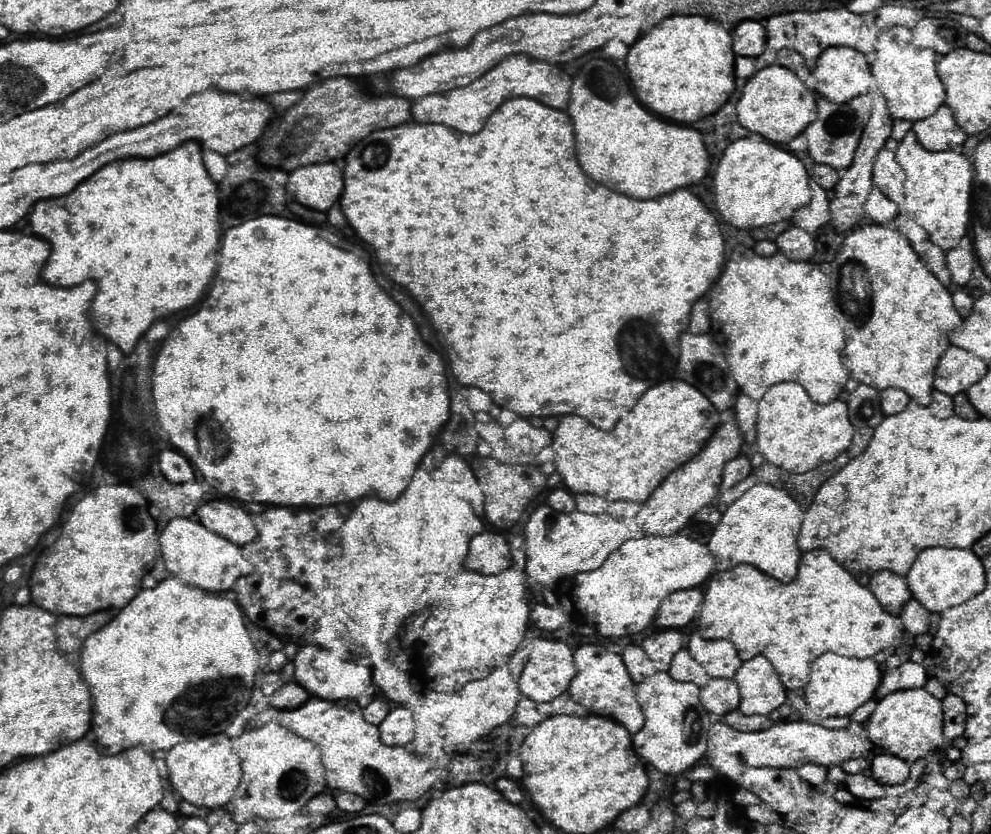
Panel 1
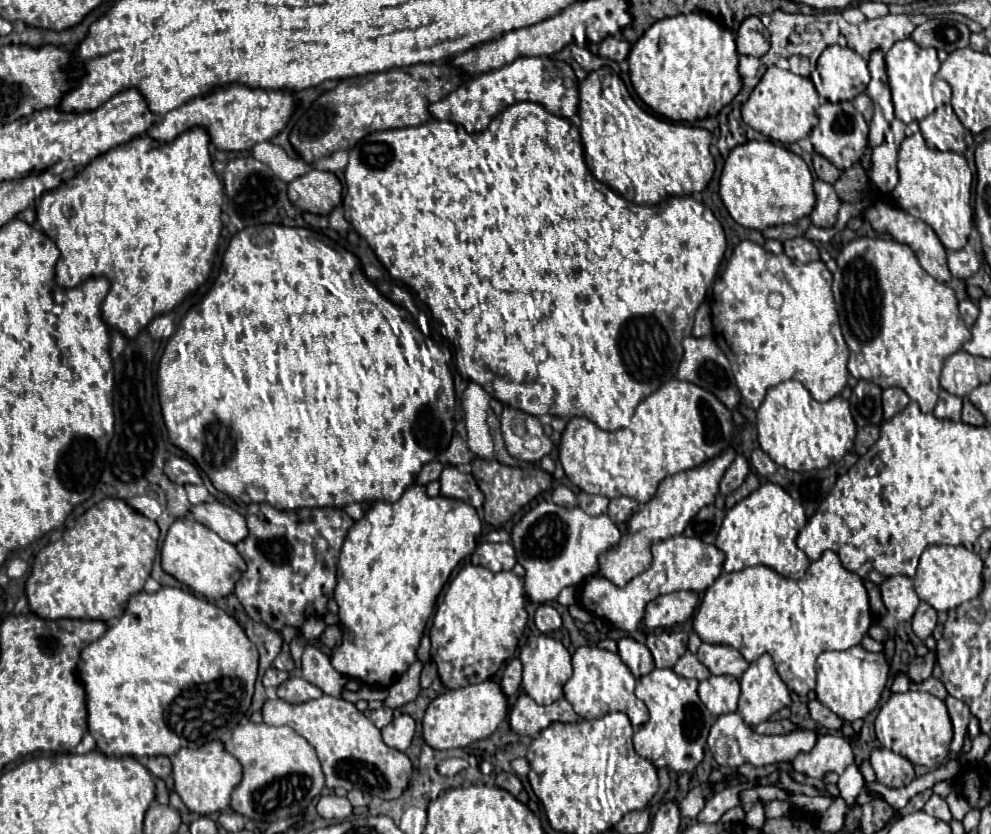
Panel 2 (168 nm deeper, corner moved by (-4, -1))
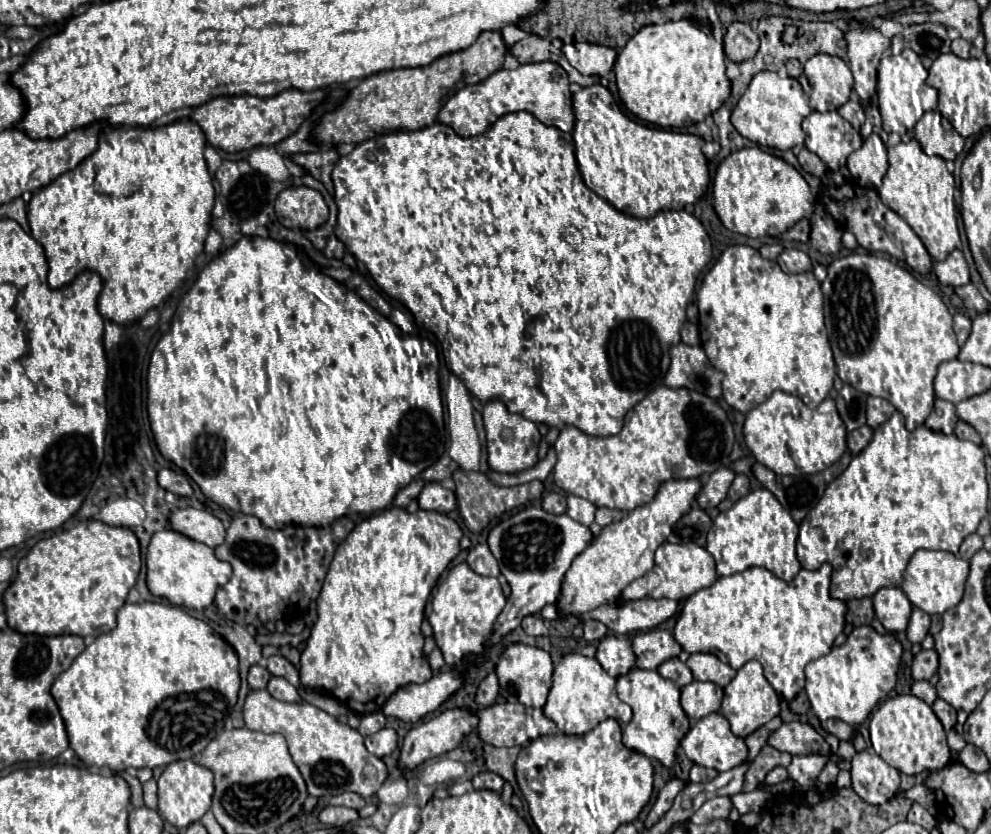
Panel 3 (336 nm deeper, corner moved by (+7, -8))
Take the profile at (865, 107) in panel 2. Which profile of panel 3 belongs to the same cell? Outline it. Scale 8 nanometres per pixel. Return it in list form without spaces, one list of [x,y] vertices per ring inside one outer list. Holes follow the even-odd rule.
[[[852,95],[852,97],[848,99],[848,103],[844,103],[844,105],[838,109],[838,113],[840,113],[848,123],[852,123],[854,129],[860,129],[862,123],[864,123],[864,107],[860,105],[860,99],[858,99],[856,95]]]

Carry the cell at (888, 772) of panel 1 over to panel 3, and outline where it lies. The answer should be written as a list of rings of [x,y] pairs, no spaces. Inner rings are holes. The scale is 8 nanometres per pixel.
[[[860,751],[852,759],[852,789],[870,805],[882,805],[896,795],[900,773],[882,757]]]

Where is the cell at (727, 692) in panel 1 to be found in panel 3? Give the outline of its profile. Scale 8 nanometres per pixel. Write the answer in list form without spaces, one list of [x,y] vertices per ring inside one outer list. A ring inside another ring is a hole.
[[[692,681],[682,689],[682,709],[690,719],[702,719],[710,713],[716,713],[722,707],[724,699],[724,689],[716,683],[702,683],[702,681]]]

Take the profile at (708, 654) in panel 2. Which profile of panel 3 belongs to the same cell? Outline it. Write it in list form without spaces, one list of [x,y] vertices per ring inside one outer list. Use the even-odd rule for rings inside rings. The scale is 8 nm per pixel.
[[[692,653],[686,665],[690,667],[696,681],[712,681],[720,687],[726,687],[736,675],[728,663],[722,663],[716,655],[710,653]]]

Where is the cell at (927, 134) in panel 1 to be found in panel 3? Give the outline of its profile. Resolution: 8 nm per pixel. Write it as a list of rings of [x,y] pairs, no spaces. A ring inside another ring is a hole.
[[[928,111],[916,123],[914,137],[922,145],[926,155],[955,160],[962,152],[965,139],[948,124],[949,122],[940,115],[940,111]]]

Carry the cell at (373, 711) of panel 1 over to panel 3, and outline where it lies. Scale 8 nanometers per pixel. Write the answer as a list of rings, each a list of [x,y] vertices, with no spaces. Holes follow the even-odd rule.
[[[374,711],[374,713],[368,713],[368,715],[362,717],[360,727],[358,727],[358,733],[364,735],[364,737],[368,737],[368,735],[380,731],[384,725],[386,725],[384,713],[382,713],[382,711]]]

